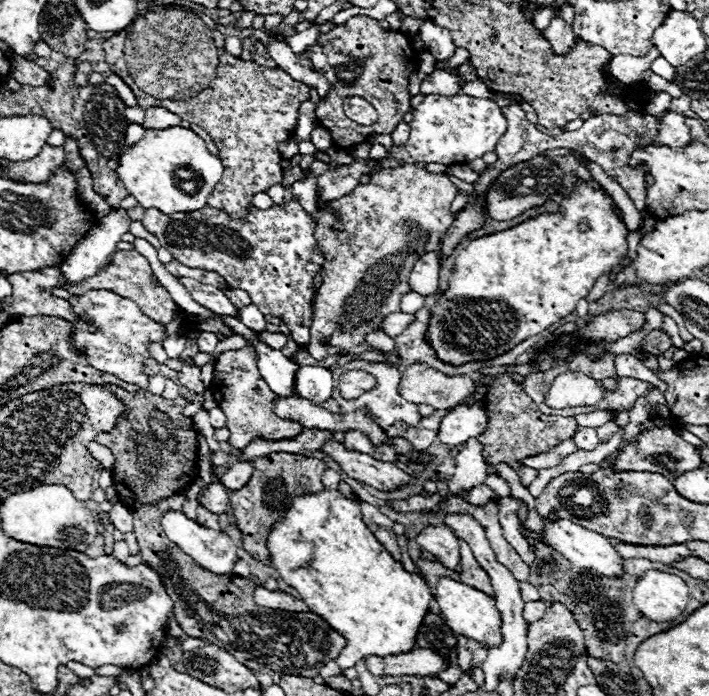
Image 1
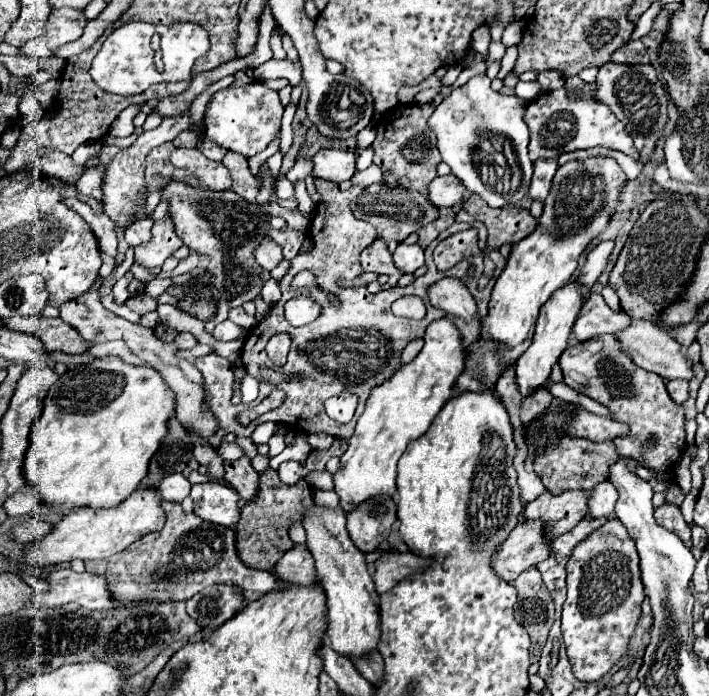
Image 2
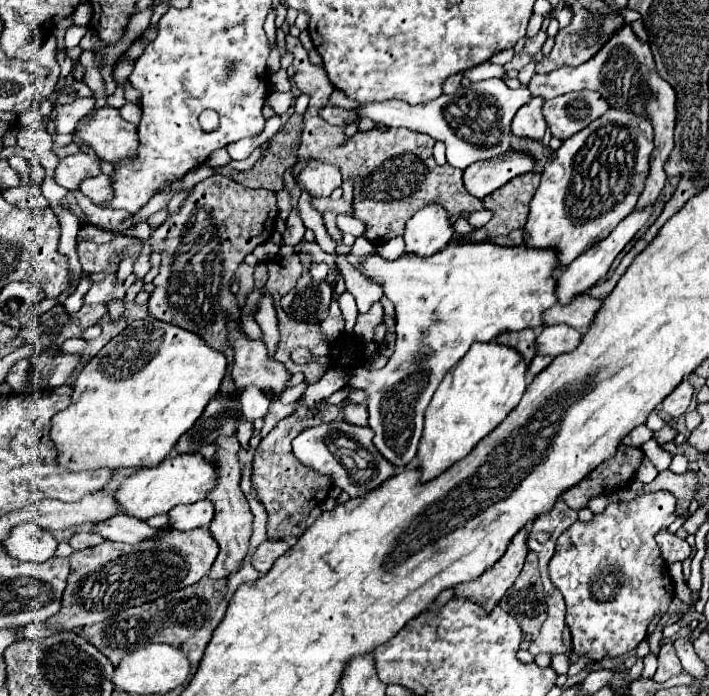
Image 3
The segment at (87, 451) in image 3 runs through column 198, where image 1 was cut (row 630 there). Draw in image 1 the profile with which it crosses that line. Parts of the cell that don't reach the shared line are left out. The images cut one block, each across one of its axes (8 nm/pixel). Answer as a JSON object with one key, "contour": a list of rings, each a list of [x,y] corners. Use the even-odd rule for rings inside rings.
{"contour":[[[326,469],[322,482],[324,490],[316,494],[296,496],[292,506],[274,522],[268,534],[268,550],[278,576],[292,586],[308,608],[328,620],[328,624],[346,636],[348,644],[338,654],[336,664],[346,670],[352,668],[364,656],[388,656],[390,652],[410,652],[414,648],[414,636],[418,624],[428,612],[428,604],[434,598],[426,582],[410,574],[396,562],[390,552],[376,540],[370,528],[362,520],[362,512],[356,500],[348,500],[338,492],[340,476],[332,469]]]}

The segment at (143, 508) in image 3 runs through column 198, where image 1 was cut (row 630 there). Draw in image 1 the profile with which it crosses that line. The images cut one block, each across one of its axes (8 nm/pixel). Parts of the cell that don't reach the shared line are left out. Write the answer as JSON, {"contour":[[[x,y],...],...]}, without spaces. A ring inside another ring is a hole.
{"contour":[[[444,576],[438,580],[438,586],[436,586],[436,592],[434,592],[434,598],[446,618],[446,624],[456,632],[456,634],[464,634],[466,638],[474,638],[482,644],[488,644],[490,648],[498,646],[502,642],[502,632],[500,632],[500,626],[502,626],[502,618],[500,618],[500,612],[496,610],[496,602],[492,596],[486,596],[484,592],[472,588],[472,586],[466,586],[464,582],[458,582],[450,576]]]}

